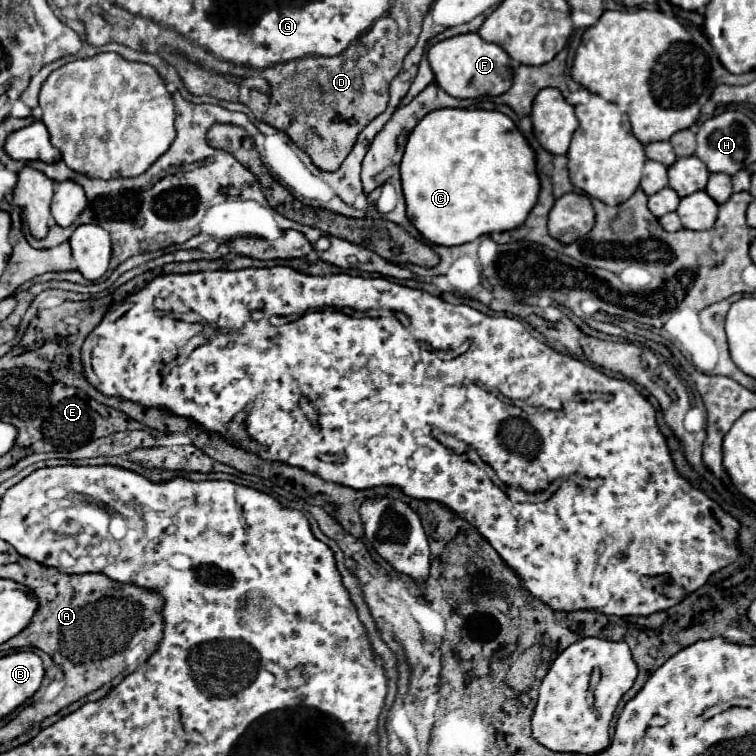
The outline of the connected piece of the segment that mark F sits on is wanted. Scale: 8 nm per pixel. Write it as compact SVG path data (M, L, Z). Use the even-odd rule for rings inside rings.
M461 34L433 44L427 52L437 84L455 98L499 96L511 88L509 56L497 44L481 40L479 34Z

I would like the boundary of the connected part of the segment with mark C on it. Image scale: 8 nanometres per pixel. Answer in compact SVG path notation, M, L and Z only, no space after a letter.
M441 108L429 112L407 140L401 160L401 180L407 200L407 218L429 242L441 246L459 246L483 234L519 228L535 206L541 190L535 150L513 120L497 110Z

